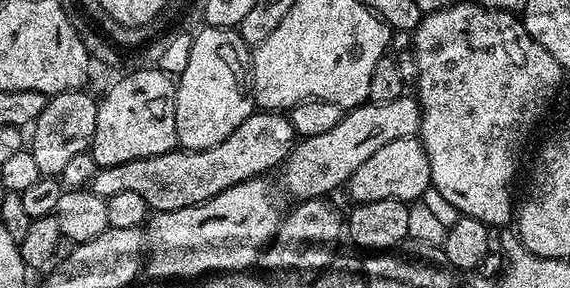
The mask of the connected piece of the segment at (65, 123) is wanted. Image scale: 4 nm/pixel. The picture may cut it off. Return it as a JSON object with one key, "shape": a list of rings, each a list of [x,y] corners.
{"shape":[[[87,90],[67,91],[51,96],[45,102],[42,113],[30,127],[30,150],[41,176],[59,177],[62,168],[77,153],[89,150],[94,137],[94,125],[98,125],[97,100],[87,95]]]}

